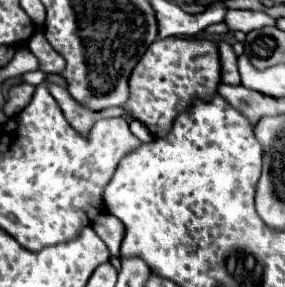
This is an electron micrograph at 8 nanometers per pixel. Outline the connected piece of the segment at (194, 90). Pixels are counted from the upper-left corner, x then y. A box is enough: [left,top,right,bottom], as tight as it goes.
[49,38,221,138]

